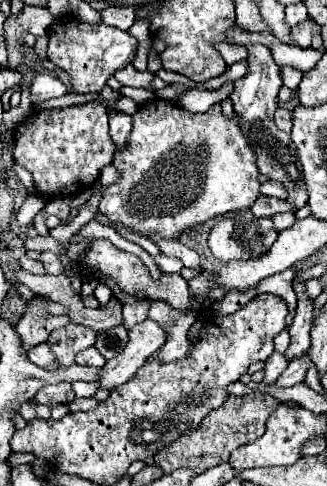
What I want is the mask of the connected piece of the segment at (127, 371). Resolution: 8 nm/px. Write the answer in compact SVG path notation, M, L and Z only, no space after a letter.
M144 320L142 324L134 326L132 330L128 330L128 336L130 340L126 348L116 358L108 360L104 368L100 368L100 376L96 380L98 388L114 390L126 384L130 378L134 378L138 368L166 342L162 326L154 320Z

